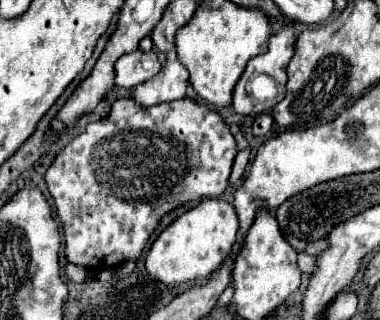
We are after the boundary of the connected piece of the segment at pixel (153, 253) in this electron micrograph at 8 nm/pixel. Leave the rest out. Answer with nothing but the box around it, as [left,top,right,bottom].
[145,199,239,285]

